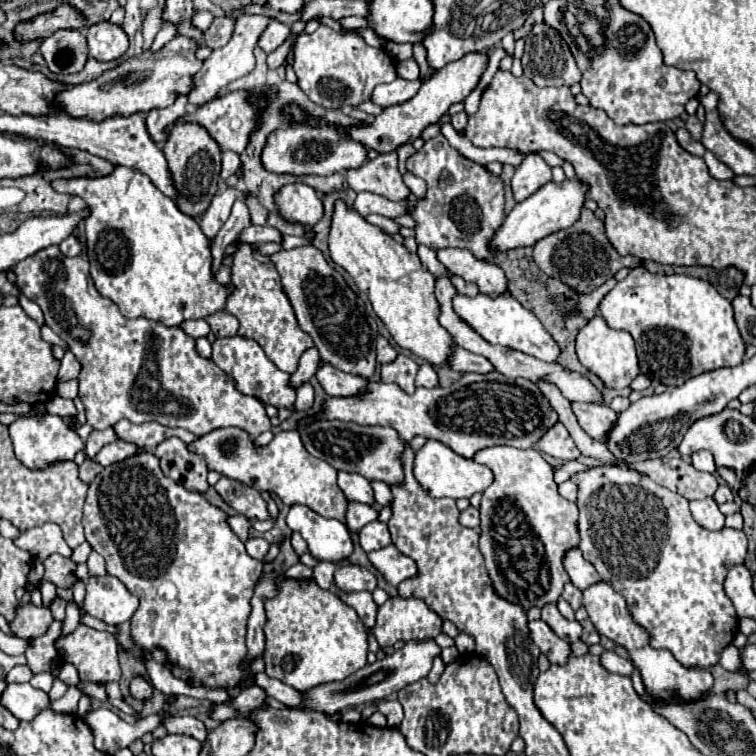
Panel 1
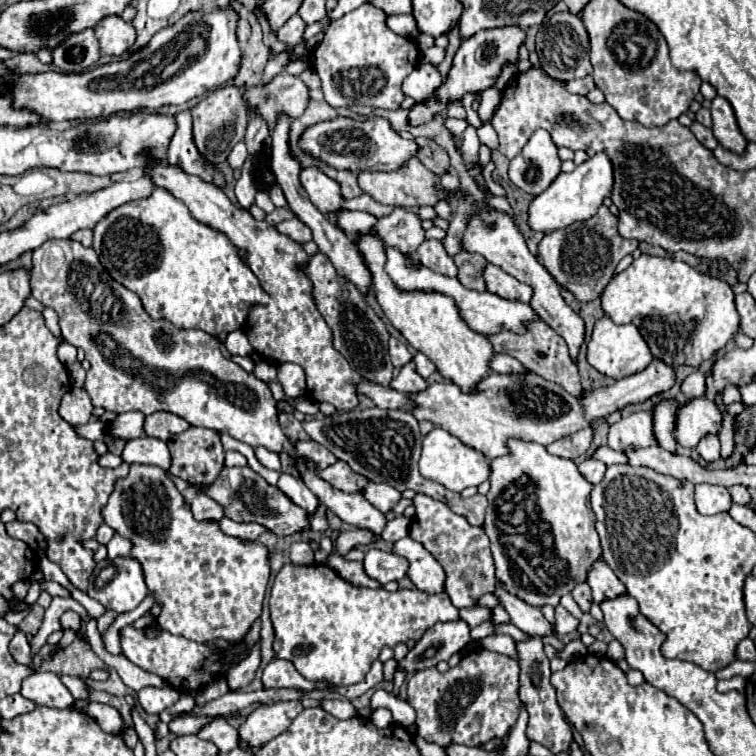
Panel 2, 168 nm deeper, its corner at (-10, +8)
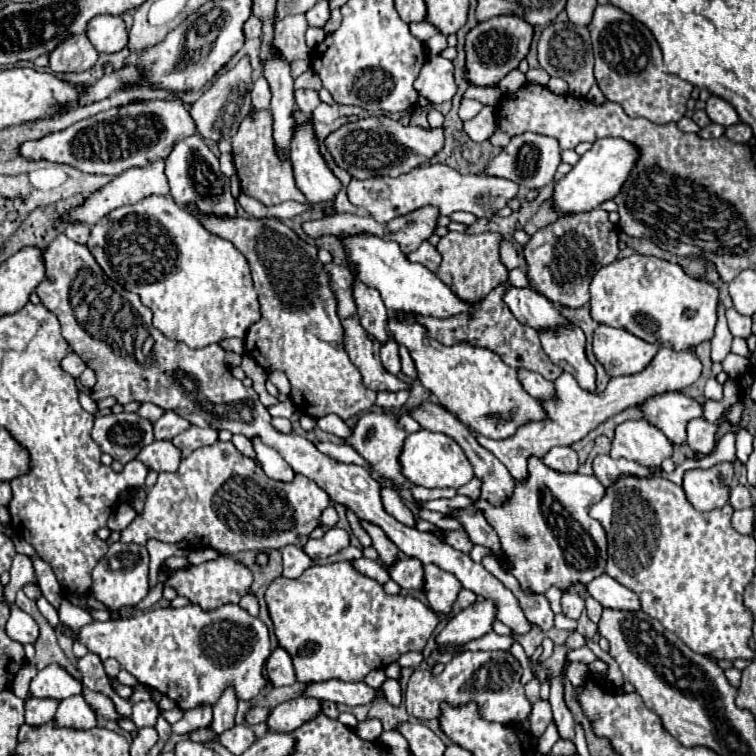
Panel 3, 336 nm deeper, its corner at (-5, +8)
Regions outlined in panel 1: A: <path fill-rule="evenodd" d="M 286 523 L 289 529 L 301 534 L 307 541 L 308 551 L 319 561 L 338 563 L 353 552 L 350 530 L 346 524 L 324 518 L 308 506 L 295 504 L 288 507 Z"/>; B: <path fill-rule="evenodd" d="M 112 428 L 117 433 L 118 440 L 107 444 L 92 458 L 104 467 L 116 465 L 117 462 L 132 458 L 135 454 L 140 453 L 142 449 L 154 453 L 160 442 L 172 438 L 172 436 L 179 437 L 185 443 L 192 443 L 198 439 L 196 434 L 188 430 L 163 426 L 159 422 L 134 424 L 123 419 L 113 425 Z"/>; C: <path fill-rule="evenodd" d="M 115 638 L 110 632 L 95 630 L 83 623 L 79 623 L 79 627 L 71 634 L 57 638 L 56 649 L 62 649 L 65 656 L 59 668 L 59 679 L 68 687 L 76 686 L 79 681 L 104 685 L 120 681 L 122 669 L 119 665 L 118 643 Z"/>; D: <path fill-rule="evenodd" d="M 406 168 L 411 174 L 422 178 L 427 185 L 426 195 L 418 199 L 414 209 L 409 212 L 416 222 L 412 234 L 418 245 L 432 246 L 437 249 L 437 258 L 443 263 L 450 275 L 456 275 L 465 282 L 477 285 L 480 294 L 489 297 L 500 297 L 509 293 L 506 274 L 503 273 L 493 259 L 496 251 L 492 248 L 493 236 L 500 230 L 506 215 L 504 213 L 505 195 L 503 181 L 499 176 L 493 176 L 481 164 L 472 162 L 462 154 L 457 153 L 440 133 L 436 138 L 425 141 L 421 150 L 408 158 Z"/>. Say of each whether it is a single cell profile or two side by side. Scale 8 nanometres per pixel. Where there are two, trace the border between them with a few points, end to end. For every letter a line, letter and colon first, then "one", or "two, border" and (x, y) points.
A: one
B: two, border (118, 439), (135, 443), (142, 448)
C: two, border (64, 661), (70, 662), (74, 666), (81, 680)
D: two, border (437, 250), (445, 247), (463, 248), (478, 259), (492, 260)

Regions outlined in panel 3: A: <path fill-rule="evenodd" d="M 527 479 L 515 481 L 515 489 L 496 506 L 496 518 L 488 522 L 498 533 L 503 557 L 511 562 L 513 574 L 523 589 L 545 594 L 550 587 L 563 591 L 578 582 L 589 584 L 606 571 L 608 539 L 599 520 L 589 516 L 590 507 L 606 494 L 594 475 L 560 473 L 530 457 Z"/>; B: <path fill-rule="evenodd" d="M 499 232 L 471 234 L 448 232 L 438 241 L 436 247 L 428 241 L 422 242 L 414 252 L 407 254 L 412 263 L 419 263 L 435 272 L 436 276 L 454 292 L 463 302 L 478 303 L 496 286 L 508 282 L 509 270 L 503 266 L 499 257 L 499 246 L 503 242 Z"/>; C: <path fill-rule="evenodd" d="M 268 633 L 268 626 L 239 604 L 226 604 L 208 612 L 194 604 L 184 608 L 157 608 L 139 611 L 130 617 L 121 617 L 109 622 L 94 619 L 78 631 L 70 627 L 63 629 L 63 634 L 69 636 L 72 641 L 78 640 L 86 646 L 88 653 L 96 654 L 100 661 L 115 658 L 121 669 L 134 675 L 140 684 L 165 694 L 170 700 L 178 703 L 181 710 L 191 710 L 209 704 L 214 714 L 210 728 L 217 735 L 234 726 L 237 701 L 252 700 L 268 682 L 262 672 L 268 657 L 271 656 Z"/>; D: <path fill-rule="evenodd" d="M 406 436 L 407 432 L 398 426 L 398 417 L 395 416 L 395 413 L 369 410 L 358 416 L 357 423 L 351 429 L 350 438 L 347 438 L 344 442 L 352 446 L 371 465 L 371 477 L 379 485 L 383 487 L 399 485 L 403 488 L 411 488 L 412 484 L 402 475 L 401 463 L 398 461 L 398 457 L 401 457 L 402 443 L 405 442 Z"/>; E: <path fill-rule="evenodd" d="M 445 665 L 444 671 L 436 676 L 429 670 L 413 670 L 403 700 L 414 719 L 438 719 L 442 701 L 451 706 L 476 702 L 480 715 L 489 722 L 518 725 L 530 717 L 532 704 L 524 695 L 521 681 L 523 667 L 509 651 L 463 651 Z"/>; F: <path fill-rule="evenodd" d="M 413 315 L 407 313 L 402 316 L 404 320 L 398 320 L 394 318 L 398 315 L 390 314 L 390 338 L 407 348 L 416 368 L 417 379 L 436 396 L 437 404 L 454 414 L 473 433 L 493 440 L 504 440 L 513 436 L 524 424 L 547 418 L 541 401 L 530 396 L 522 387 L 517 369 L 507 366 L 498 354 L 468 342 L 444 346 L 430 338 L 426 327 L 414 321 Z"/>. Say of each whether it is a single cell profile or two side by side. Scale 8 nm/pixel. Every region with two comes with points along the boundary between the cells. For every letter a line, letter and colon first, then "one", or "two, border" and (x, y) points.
A: one
B: two, border (436, 247), (441, 255), (441, 259), (435, 273)
C: two, border (237, 700), (234, 692), (228, 687), (219, 695), (213, 707)
D: one
E: one
F: one

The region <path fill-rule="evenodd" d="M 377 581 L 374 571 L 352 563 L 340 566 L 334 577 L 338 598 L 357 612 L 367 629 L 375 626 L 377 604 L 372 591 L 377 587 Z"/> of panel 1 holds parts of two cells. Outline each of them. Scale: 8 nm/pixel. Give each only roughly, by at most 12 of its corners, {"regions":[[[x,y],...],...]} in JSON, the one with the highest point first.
{"regions":[[[350,563],[335,573],[334,588],[372,592],[374,571]],[[334,590],[357,612],[367,629],[375,626],[377,604],[372,592]]]}

